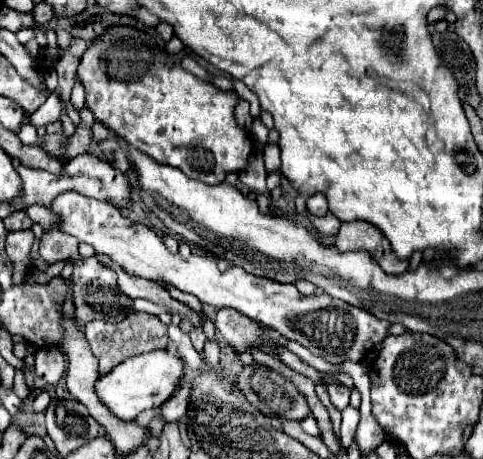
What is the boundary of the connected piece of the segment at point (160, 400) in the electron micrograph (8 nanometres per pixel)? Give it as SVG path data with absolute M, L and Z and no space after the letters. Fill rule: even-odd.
M151 351L145 355L135 355L119 363L113 371L99 377L95 383L95 393L101 403L121 421L133 421L145 409L161 407L181 385L185 367L183 361L167 351Z

